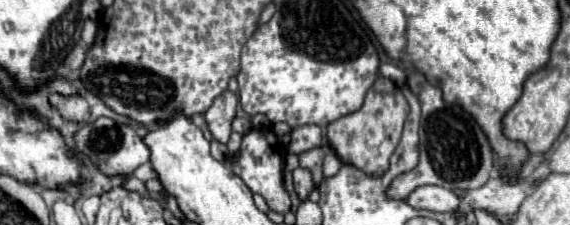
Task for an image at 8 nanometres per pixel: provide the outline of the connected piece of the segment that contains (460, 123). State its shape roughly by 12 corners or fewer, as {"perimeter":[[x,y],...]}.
{"perimeter":[[421,72],[421,160],[391,182],[403,200],[425,184],[473,190],[493,170],[485,132]]}

